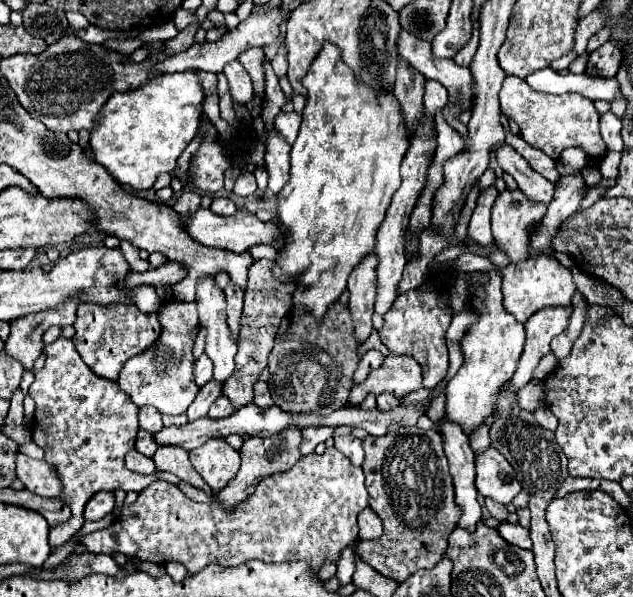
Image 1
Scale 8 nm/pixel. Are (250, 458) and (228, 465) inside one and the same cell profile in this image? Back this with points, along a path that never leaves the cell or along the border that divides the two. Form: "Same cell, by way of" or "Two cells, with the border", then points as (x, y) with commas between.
Two cells, with the border (216, 493), (221, 492), (230, 481), (235, 479), (241, 465), (239, 451)

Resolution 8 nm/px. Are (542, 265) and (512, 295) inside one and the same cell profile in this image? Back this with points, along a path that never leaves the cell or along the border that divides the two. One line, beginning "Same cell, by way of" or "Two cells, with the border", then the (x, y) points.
Same cell, by way of (542, 284), (519, 289)

